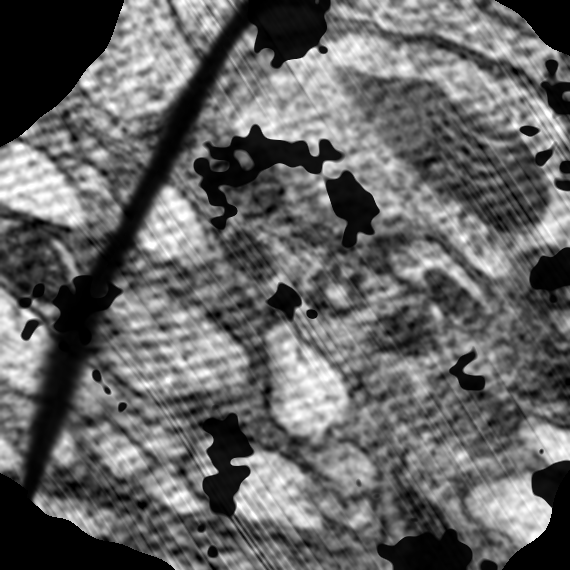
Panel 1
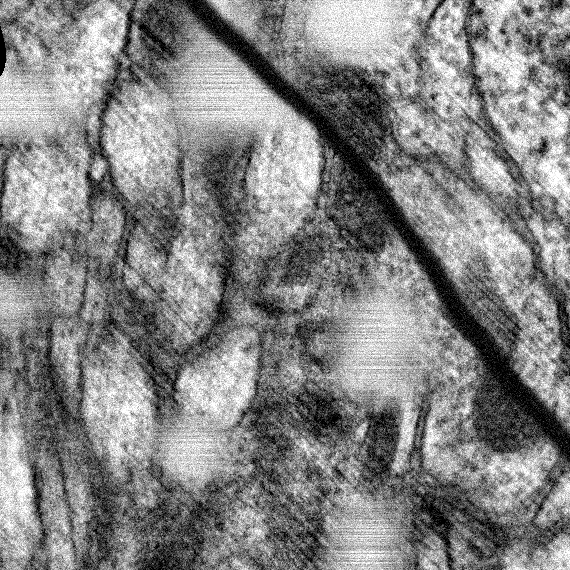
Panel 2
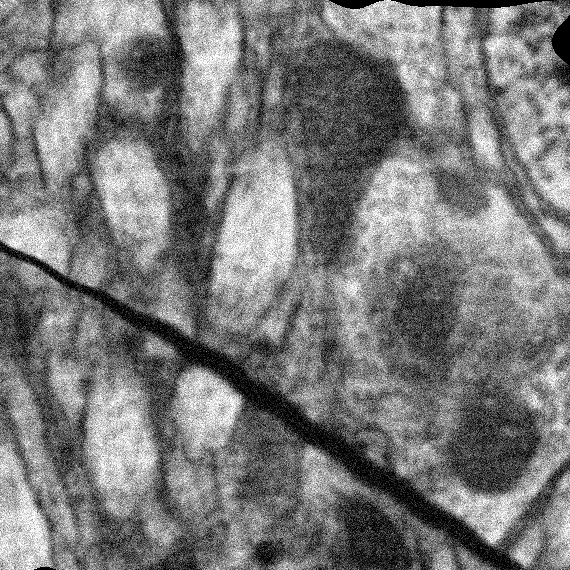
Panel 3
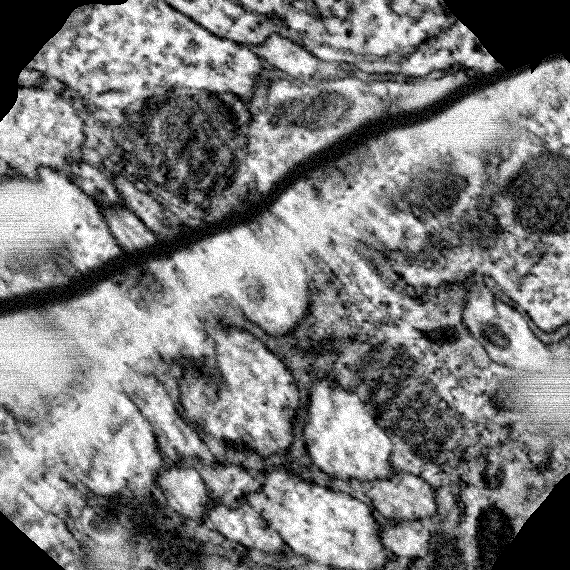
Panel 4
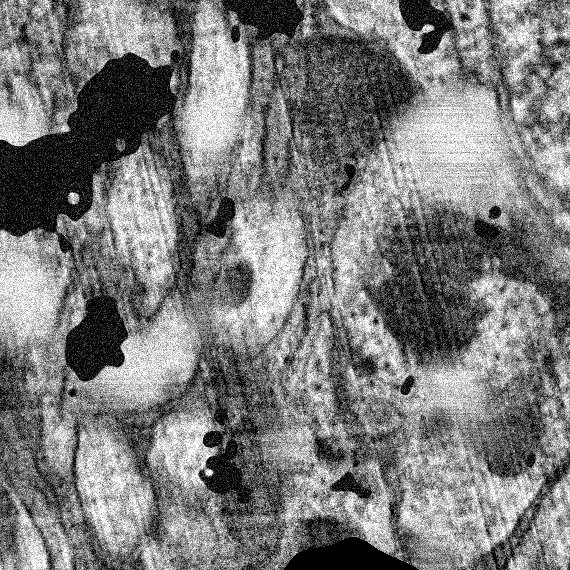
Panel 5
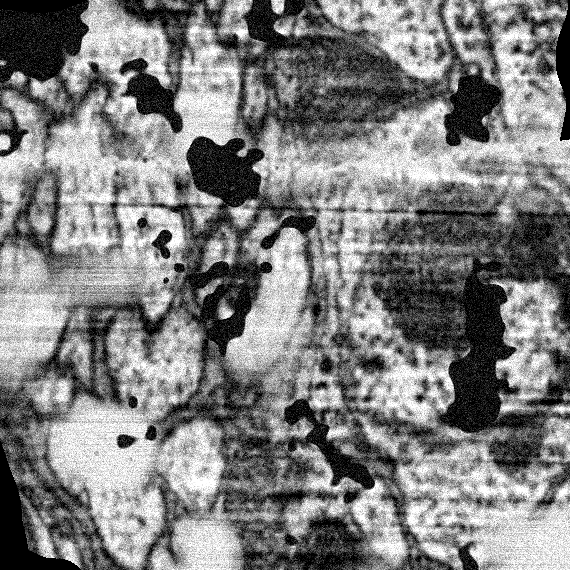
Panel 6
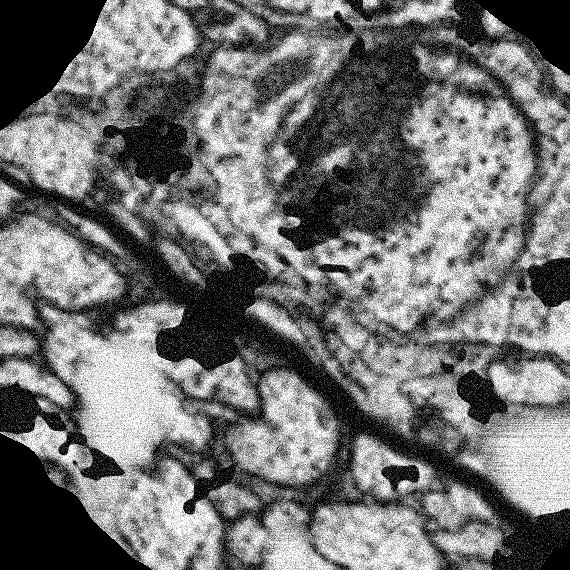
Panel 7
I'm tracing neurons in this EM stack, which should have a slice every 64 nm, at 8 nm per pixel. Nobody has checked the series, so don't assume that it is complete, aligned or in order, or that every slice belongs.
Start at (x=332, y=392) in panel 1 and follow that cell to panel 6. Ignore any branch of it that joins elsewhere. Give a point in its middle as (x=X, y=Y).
(x=191, y=458)

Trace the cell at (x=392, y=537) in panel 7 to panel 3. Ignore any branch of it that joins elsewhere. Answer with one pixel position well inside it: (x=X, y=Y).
(x=124, y=452)

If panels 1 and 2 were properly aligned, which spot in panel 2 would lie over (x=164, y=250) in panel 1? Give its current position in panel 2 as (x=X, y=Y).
(x=263, y=185)

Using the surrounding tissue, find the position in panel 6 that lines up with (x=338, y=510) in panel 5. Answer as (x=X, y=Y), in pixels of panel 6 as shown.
(x=347, y=510)

